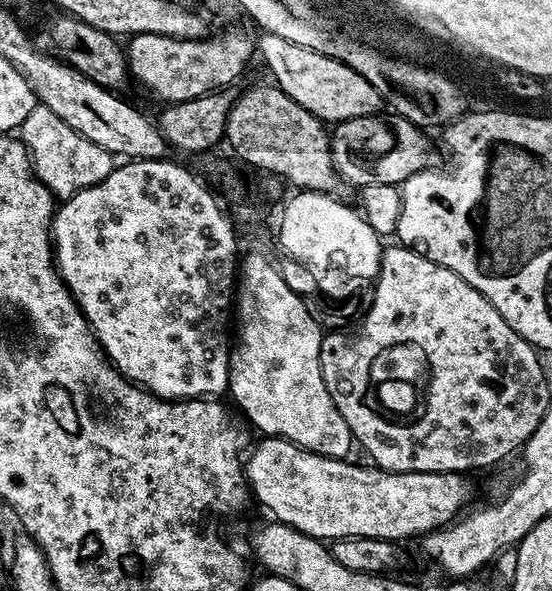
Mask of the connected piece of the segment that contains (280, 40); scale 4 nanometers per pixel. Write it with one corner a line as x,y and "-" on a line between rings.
270,32
257,38
257,54
263,57
274,85
280,86
301,108
313,112
324,124
338,124
345,120
357,120
361,116
373,116
384,109
381,92
361,76
353,72
341,60
331,58
322,50
304,46
302,41
292,40
282,33

